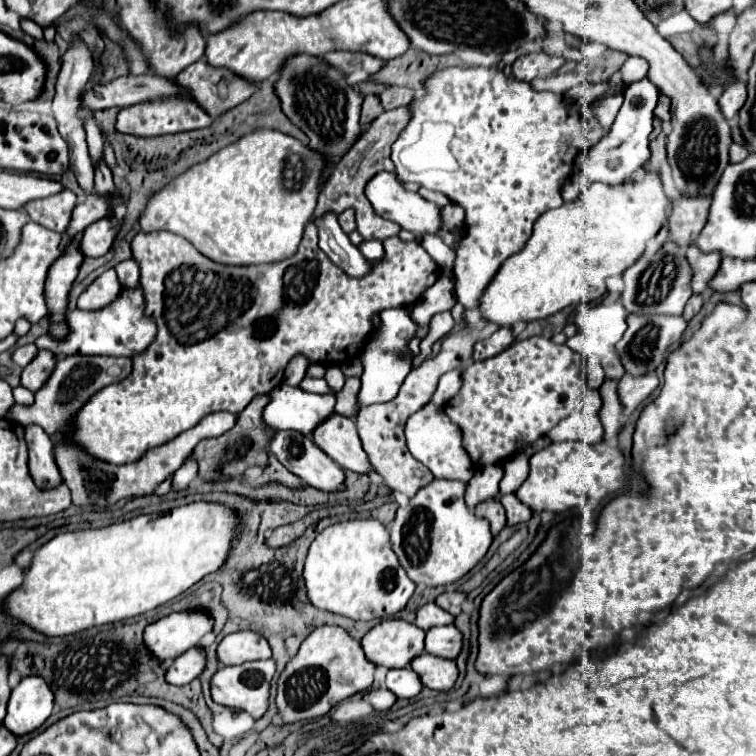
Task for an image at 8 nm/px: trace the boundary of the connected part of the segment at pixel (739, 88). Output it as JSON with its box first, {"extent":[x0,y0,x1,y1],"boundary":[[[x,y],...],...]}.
{"extent":[719,81,747,119],"boundary":[[[743,81],[727,87],[719,97],[719,109],[725,115],[725,119],[735,119],[745,99],[747,99],[747,85]]]}

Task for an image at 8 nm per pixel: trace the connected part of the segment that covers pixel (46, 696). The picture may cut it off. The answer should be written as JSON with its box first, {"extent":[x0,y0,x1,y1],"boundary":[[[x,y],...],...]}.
{"extent":[3,675,53,735],"boundary":[[[29,675],[19,681],[19,685],[11,691],[7,715],[3,723],[7,723],[9,731],[15,735],[25,735],[39,727],[53,709],[53,691],[47,681],[39,675]]]}

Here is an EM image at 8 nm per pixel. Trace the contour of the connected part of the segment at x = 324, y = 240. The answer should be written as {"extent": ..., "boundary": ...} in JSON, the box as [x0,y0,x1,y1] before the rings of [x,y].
{"extent":[313,211,369,277],"boundary":[[[333,211],[323,213],[313,223],[319,229],[319,247],[325,251],[325,255],[337,267],[341,267],[347,275],[353,275],[353,277],[367,275],[367,269],[369,269],[367,259],[349,241],[347,233],[341,229],[341,225],[337,221],[337,215]]]}

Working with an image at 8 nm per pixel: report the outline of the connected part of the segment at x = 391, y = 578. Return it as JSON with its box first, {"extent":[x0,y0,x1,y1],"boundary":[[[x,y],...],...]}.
{"extent":[303,517,415,621],"boundary":[[[373,517],[339,521],[323,529],[309,547],[303,579],[315,607],[355,621],[391,617],[407,605],[415,591],[415,583],[411,583],[391,551],[387,527]]]}

